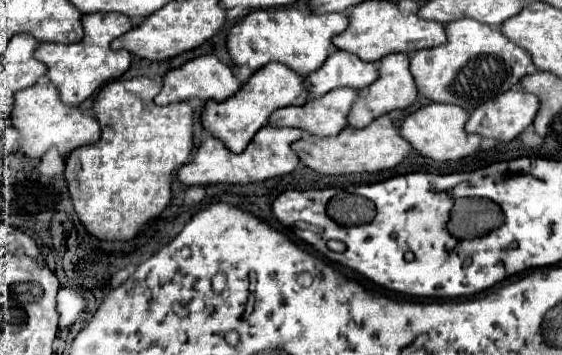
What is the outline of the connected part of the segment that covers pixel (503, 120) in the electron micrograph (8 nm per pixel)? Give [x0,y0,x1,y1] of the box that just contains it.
[468,91,540,141]

